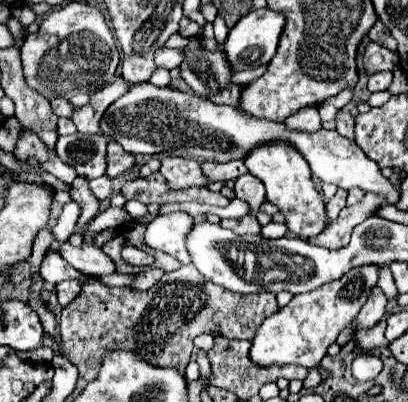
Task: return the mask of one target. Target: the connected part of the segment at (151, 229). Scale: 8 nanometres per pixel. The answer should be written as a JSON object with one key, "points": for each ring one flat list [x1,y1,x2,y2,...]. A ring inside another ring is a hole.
{"points":[[168,213,168,215,158,215,148,223,146,229,146,245,158,251,164,251,184,265,192,263,192,257,186,249,186,237,194,227,194,219,184,213]]}

